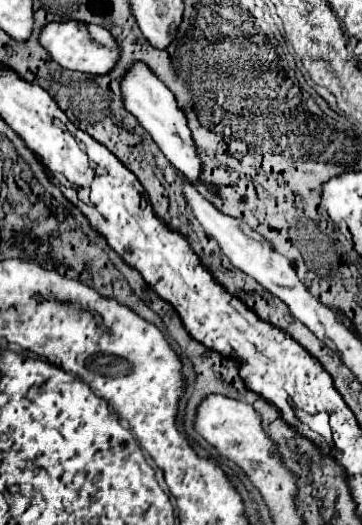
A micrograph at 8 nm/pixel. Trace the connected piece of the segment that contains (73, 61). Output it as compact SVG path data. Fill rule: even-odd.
M52 22L40 32L40 42L62 68L86 72L92 76L104 76L112 72L120 60L120 46L116 38L106 28L96 24L84 24L84 22L54 24Z

